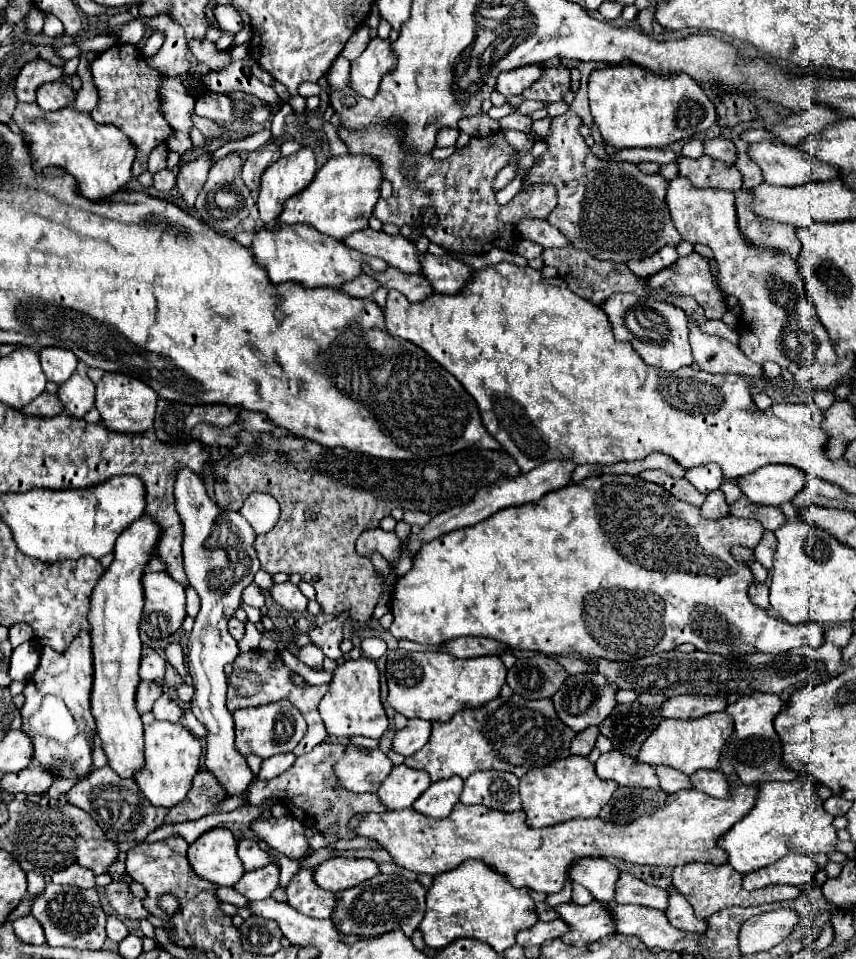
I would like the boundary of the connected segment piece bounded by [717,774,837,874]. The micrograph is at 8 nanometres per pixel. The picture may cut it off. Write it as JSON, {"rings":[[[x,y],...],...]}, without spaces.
{"rings":[[[805,774],[797,776],[793,782],[765,782],[759,786],[759,794],[753,810],[737,822],[729,832],[725,832],[717,844],[729,856],[729,864],[739,874],[749,874],[753,870],[775,864],[787,854],[807,854],[815,856],[819,852],[831,854],[835,850],[837,832],[833,828],[833,816],[823,810],[815,786]]]}

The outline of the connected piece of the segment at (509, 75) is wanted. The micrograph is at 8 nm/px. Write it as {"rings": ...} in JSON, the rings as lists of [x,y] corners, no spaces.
{"rings":[[[523,66],[509,72],[501,72],[495,90],[509,100],[513,96],[523,94],[523,90],[529,88],[539,76],[541,76],[541,66]]]}

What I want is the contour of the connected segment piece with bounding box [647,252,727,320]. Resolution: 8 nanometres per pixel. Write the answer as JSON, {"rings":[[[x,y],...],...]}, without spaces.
{"rings":[[[697,252],[679,258],[673,266],[647,278],[651,286],[663,286],[669,292],[689,294],[705,310],[705,318],[722,319],[727,304],[715,286],[715,278],[709,270],[709,260]]]}

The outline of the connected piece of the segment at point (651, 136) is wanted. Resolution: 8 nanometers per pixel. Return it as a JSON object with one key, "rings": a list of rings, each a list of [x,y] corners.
{"rings":[[[629,60],[597,68],[589,76],[593,124],[613,148],[665,148],[707,130],[715,120],[715,104],[689,74],[659,74]]]}

